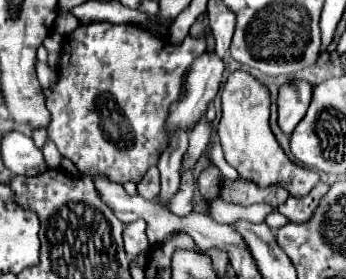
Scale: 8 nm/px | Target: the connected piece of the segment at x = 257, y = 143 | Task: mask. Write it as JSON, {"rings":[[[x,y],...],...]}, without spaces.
{"rings":[[[237,69],[235,73],[229,73],[221,95],[223,117],[219,121],[217,133],[227,163],[235,167],[241,177],[253,181],[259,187],[279,185],[287,189],[291,197],[305,197],[319,183],[319,175],[313,169],[295,165],[275,141],[275,135],[269,129],[269,91],[247,71]]]}

